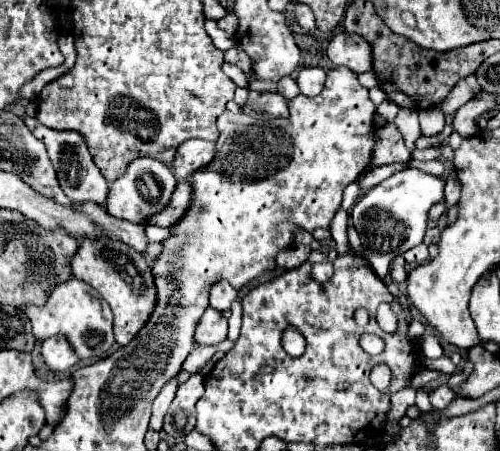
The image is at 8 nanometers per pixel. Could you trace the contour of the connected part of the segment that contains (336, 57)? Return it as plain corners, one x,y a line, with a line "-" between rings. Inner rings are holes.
345,31
337,33
331,39
327,47
327,57
335,67
347,67
357,75
373,69
371,45
359,35
351,35

